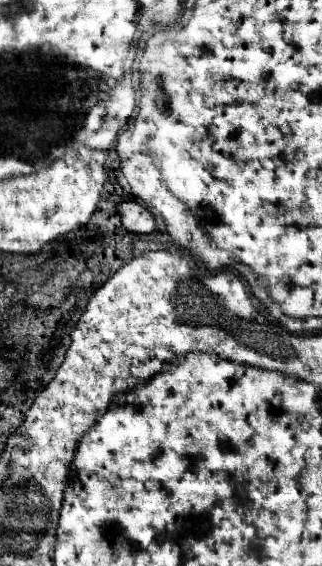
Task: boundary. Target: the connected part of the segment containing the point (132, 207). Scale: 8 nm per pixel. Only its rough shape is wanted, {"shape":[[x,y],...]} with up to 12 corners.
{"shape":[[136,201],[116,207],[130,233],[152,233],[152,213]]}

